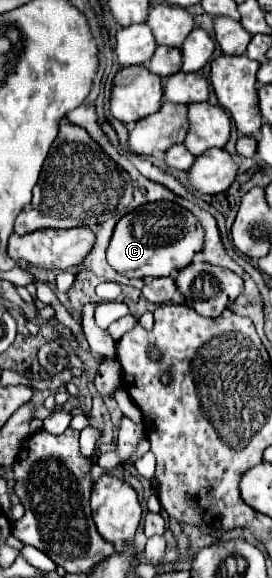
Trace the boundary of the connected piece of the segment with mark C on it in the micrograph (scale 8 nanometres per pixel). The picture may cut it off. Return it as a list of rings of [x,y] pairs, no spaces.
[[[156,201],[136,207],[116,223],[106,259],[112,269],[128,279],[170,277],[192,261],[192,257],[202,249],[202,243],[204,231],[190,211],[174,201]]]

